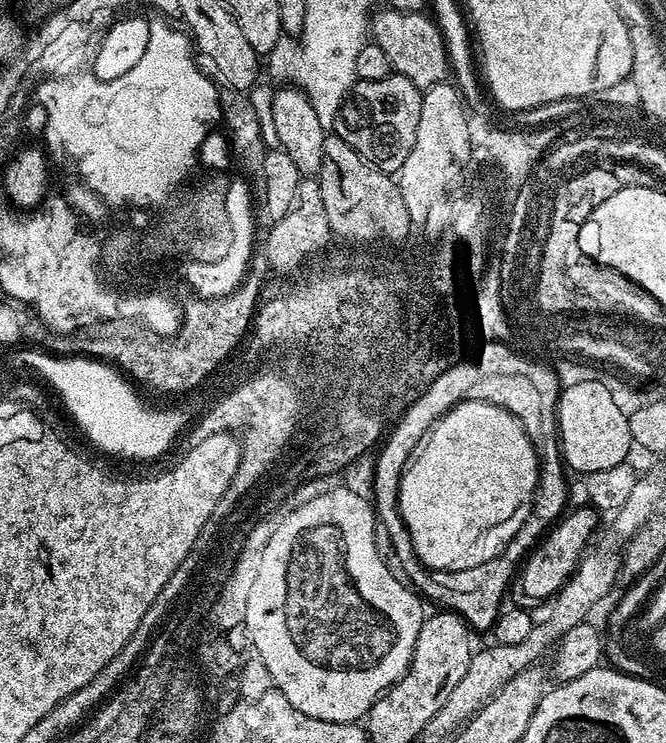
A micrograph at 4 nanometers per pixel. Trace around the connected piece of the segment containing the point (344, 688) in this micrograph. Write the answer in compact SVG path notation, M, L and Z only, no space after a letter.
M337 486L329 492L320 492L317 496L310 497L305 504L297 503L296 508L292 520L287 520L284 528L276 531L276 540L272 540L272 544L268 544L268 552L264 552L264 560L260 564L260 576L256 576L256 585L252 588L253 601L250 602L252 637L261 645L260 654L263 654L268 663L266 670L270 670L275 691L281 692L290 702L290 706L302 710L302 714L310 714L310 718L354 724L363 721L376 699L383 696L406 674L412 661L418 630L422 630L426 619L426 611L424 612L423 606L420 605L421 597L411 587L406 586L405 581L395 571L392 573L388 569L387 562L380 557L380 548L376 545L378 517L369 501L346 487Z

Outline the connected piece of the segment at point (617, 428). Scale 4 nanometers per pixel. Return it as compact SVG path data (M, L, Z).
M580 380L563 389L558 405L558 431L560 446L565 465L573 473L587 474L594 470L610 470L610 466L618 466L629 459L628 451L633 451L632 435L628 425L628 412L620 409L618 401L612 397L612 392L604 384L596 380Z

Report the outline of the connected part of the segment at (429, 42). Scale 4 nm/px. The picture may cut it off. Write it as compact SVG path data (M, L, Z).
M385 7L383 11L377 11L371 17L370 36L378 46L382 46L386 58L390 58L393 73L410 78L410 82L421 90L441 83L449 75L450 69L443 34L435 19L418 12L399 12L396 8Z

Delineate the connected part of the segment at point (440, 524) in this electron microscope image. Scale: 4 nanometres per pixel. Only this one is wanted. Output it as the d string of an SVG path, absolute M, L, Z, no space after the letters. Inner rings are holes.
M467 400L451 408L428 433L400 483L400 513L416 556L427 568L450 572L470 544L485 529L510 518L521 502L530 500L539 483L539 460L521 422L512 412L481 400Z

